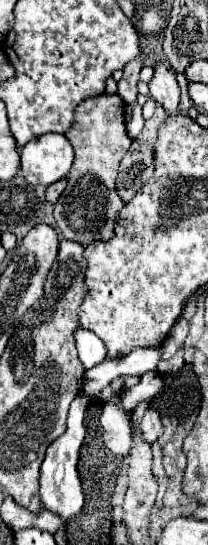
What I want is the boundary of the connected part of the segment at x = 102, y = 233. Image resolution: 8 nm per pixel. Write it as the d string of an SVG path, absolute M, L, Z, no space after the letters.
M98 94L82 100L74 110L74 122L64 132L74 148L74 166L66 174L68 184L54 206L54 220L66 240L74 240L88 246L94 240L110 240L114 236L114 222L124 202L118 198L114 180L118 174L118 162L128 152L132 140L124 126L126 104L118 94Z

